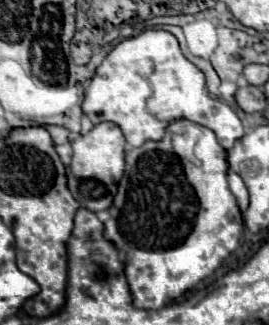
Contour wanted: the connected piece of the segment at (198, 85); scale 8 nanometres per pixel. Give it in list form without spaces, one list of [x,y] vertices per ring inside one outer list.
[[[147,30],[119,42],[97,68],[85,92],[83,112],[93,124],[111,120],[121,126],[131,146],[143,146],[147,140],[161,140],[169,122],[179,118],[211,128],[225,150],[243,136],[239,116],[227,104],[209,96],[205,74],[183,56],[177,38],[165,30]]]

